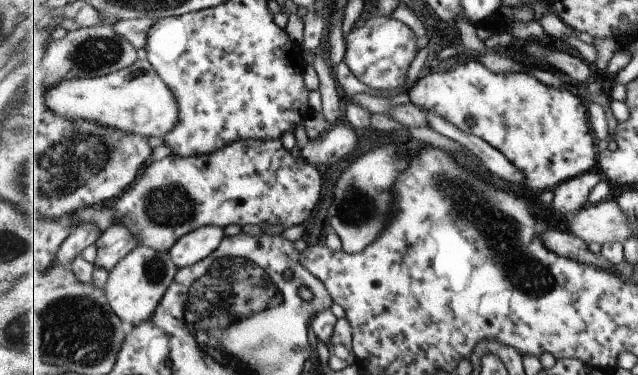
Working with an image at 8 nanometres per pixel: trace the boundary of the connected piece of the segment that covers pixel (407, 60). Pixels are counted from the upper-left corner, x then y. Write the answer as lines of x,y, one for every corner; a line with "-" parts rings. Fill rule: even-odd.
375,16
368,20
358,19
345,42
343,61
353,75
369,89
389,92
389,90
399,90
407,84
407,72
419,50
417,50
415,32
405,22
389,16

